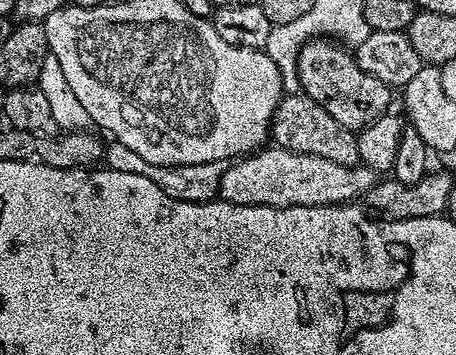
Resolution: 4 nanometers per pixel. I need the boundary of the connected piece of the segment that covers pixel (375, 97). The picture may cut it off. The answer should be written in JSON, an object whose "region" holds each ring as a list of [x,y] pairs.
{"region":[[[316,37],[305,43],[301,49],[297,72],[303,93],[314,99],[338,124],[353,132],[359,132],[369,126],[378,116],[389,113],[393,87],[388,86],[378,76],[370,76],[356,62],[355,53],[345,48],[339,41],[327,37]]]}

